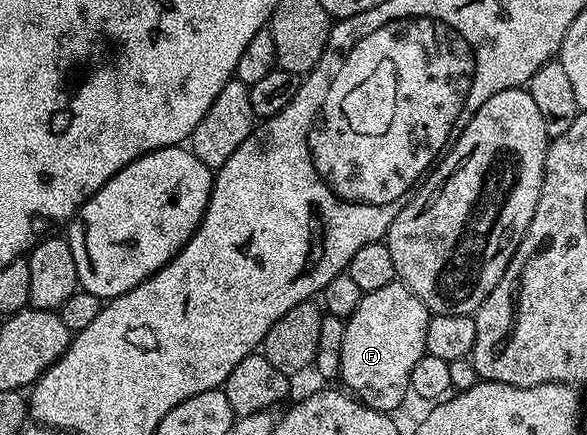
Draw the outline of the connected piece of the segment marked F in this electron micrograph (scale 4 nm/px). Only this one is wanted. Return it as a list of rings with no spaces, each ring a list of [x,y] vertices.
[[[399,282],[382,286],[382,290],[365,292],[358,302],[354,314],[344,320],[344,337],[342,338],[342,354],[340,355],[339,379],[344,380],[343,387],[360,403],[370,406],[379,412],[395,413],[395,408],[409,395],[410,370],[414,370],[414,362],[425,356],[426,326],[430,319],[428,308],[409,288]]]

